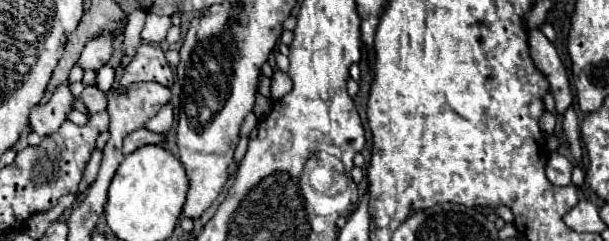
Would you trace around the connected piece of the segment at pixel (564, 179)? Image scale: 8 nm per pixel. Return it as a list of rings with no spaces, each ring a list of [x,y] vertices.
[[[553,151],[549,155],[549,161],[547,161],[547,179],[553,183],[553,185],[571,185],[571,161],[563,155],[559,155],[557,151]]]

